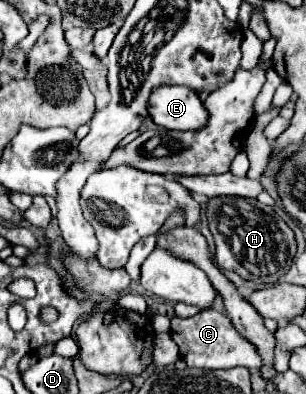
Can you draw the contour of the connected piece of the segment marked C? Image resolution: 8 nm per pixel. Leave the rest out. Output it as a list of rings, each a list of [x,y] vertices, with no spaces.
[[[215,309],[199,311],[197,315],[189,319],[173,317],[171,319],[171,337],[177,343],[181,357],[187,361],[189,367],[201,367],[201,369],[229,369],[229,367],[255,367],[261,369],[261,355],[257,355],[257,349],[243,339],[237,329],[233,327],[231,319],[223,313],[217,313]]]

